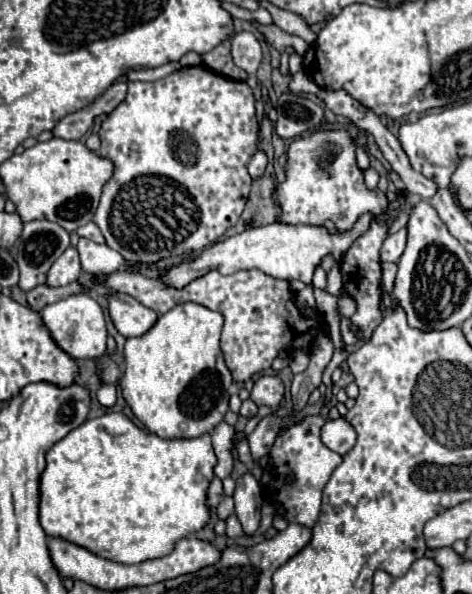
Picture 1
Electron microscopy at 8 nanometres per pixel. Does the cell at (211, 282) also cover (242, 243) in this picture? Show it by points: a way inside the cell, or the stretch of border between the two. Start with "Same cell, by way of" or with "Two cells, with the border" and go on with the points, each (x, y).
Two cells, with the border (184, 287), (190, 281), (204, 276), (212, 269), (217, 269), (217, 272), (222, 273), (222, 275), (231, 275), (238, 271), (257, 269)

